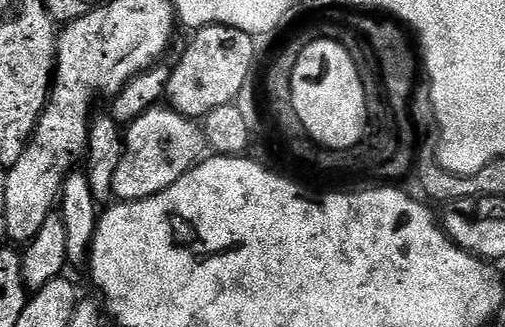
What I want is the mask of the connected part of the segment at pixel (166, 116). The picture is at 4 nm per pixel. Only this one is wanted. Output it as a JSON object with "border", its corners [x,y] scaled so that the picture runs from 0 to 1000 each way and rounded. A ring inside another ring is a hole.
{"border":[[[309,327],[287,339],[273,364],[250,385],[240,498],[232,498],[232,535],[224,535],[220,587],[236,615],[295,609],[295,596],[311,596],[327,584],[327,572],[343,572],[343,560],[350,560],[358,535],[374,526],[404,468],[402,401],[392,367],[358,352],[349,333],[337,327]]]}

